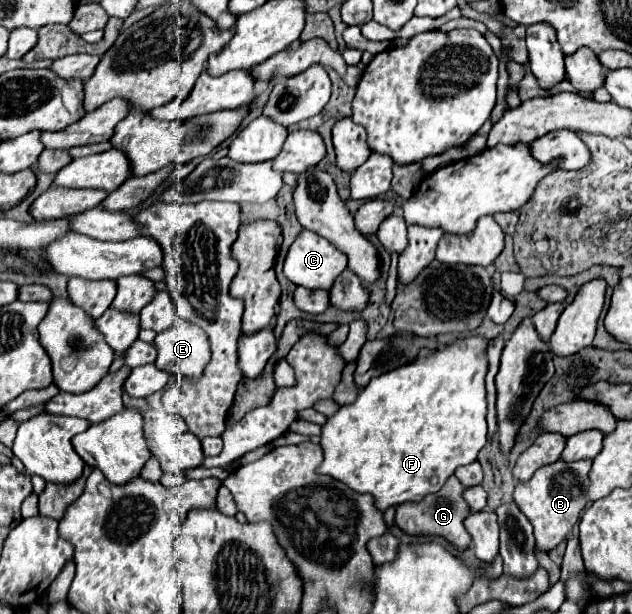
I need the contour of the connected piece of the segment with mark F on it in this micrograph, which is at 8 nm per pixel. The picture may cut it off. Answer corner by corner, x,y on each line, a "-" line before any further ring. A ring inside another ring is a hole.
470,337
442,347
436,355
424,355
424,359
416,359
416,363
408,367
400,367
400,371
372,379
372,383
358,393
354,403
340,407
324,423
320,433
324,461
316,473
332,477
356,493
372,495
380,511
402,503
418,503
424,495
440,491
454,469
476,461
478,451
486,445
484,377
488,359
484,353
486,341
482,337

